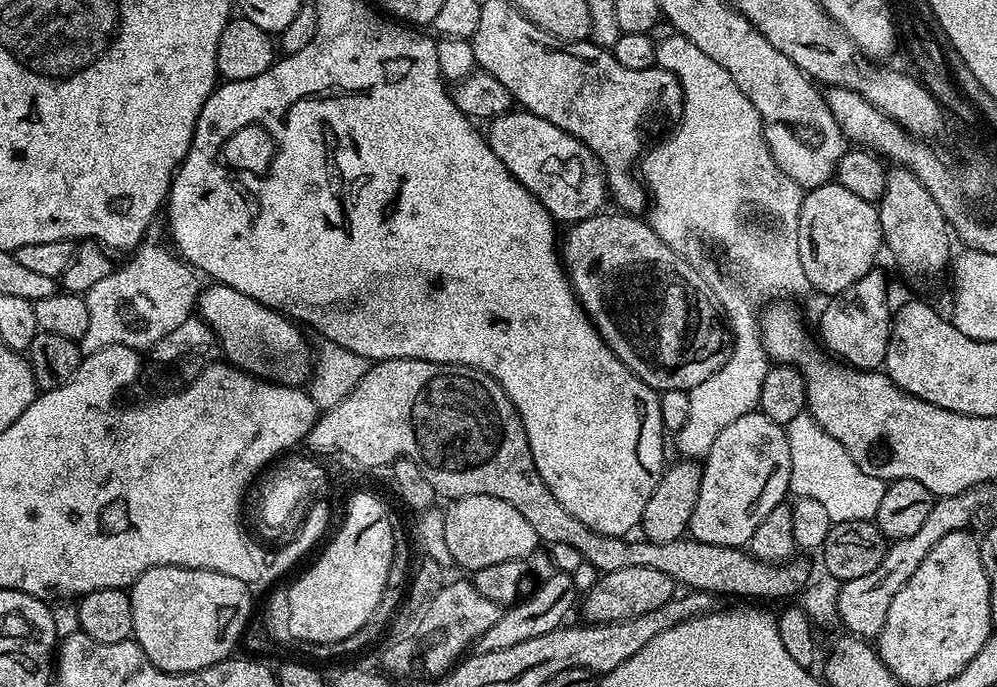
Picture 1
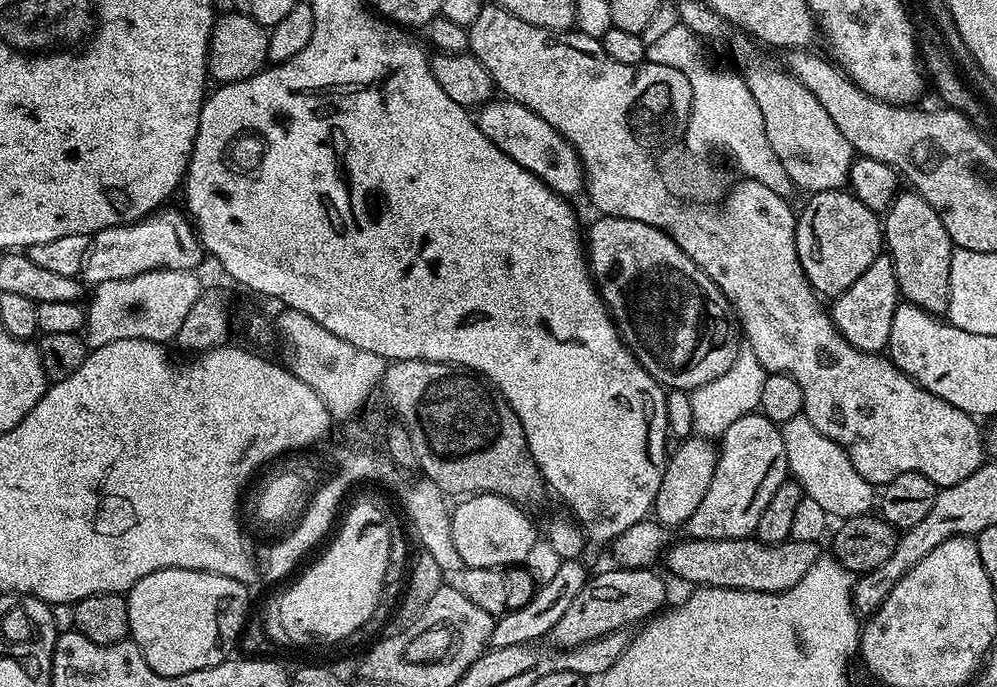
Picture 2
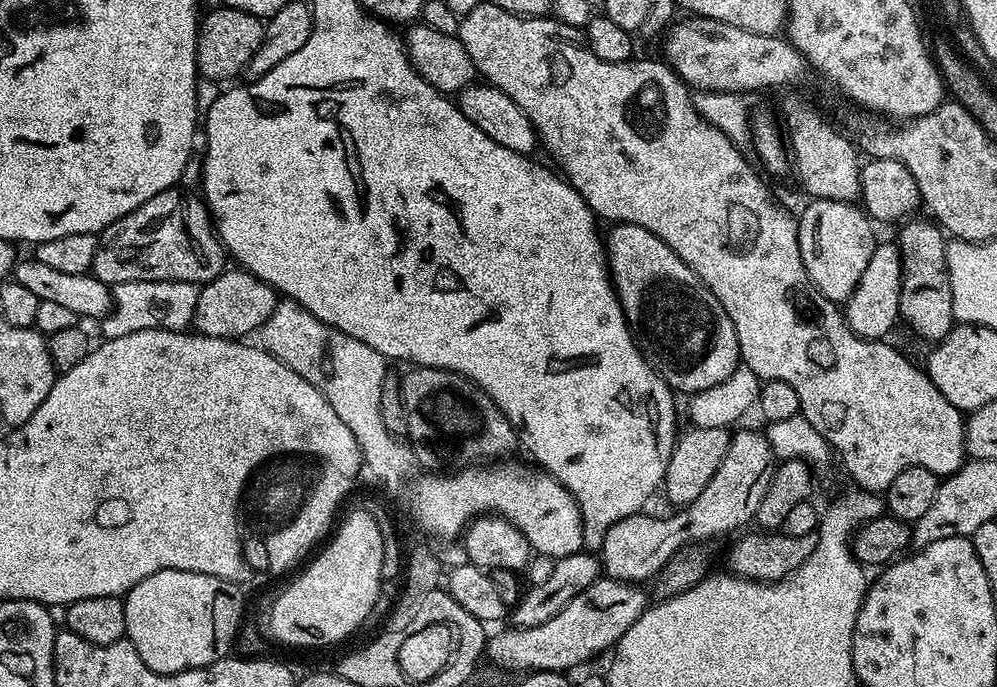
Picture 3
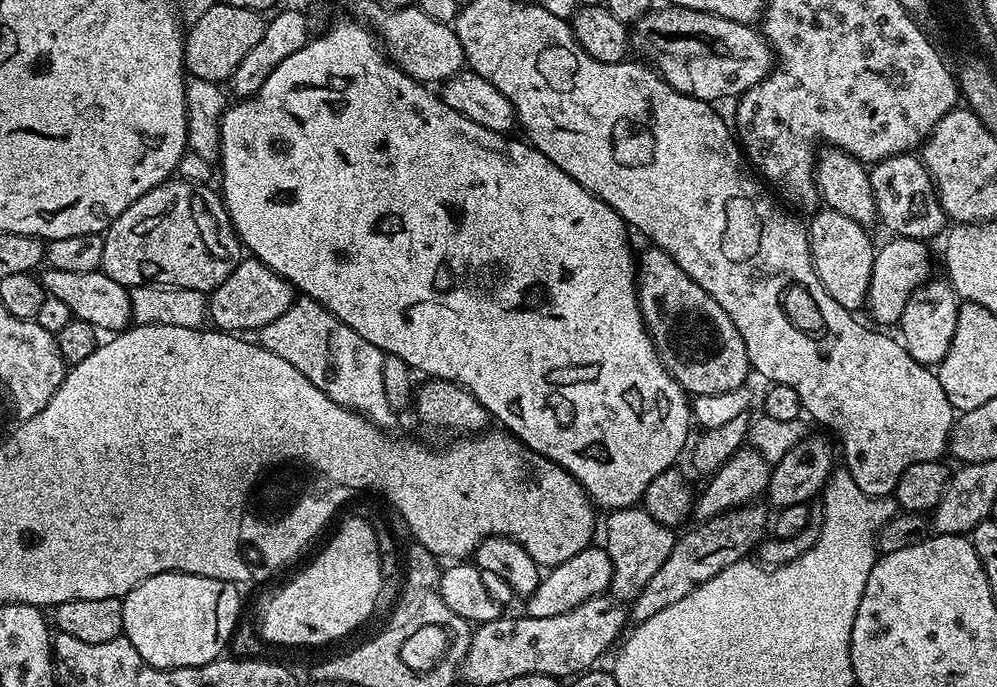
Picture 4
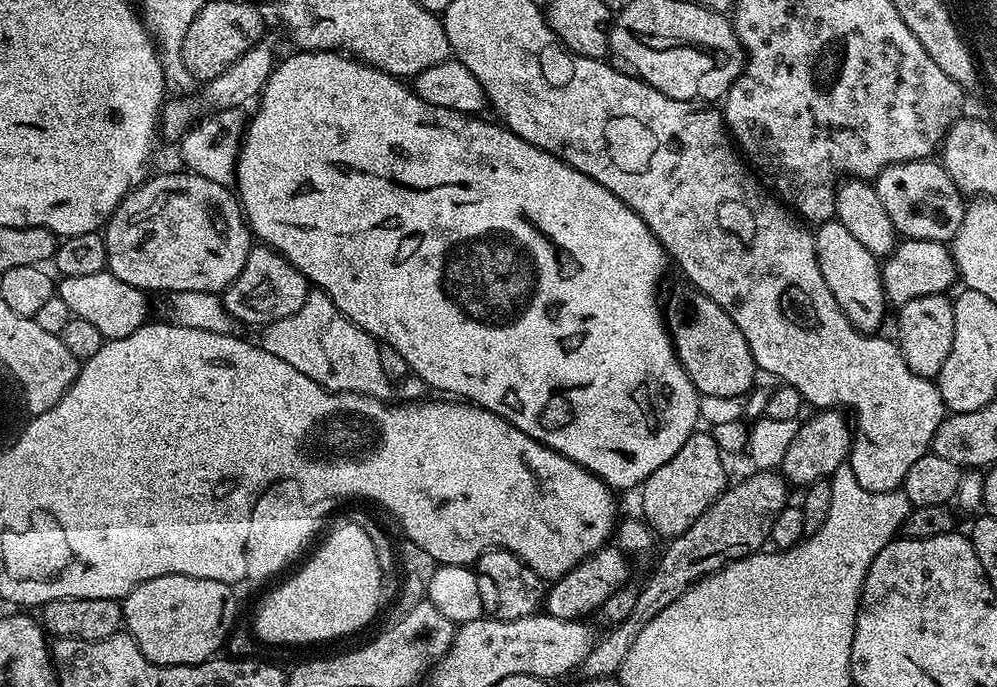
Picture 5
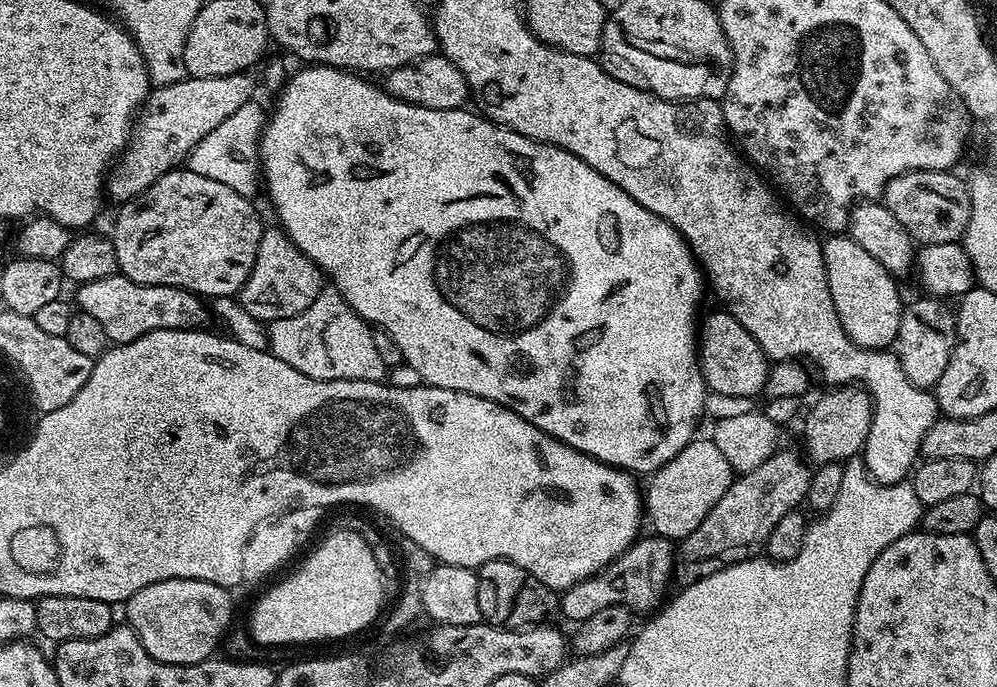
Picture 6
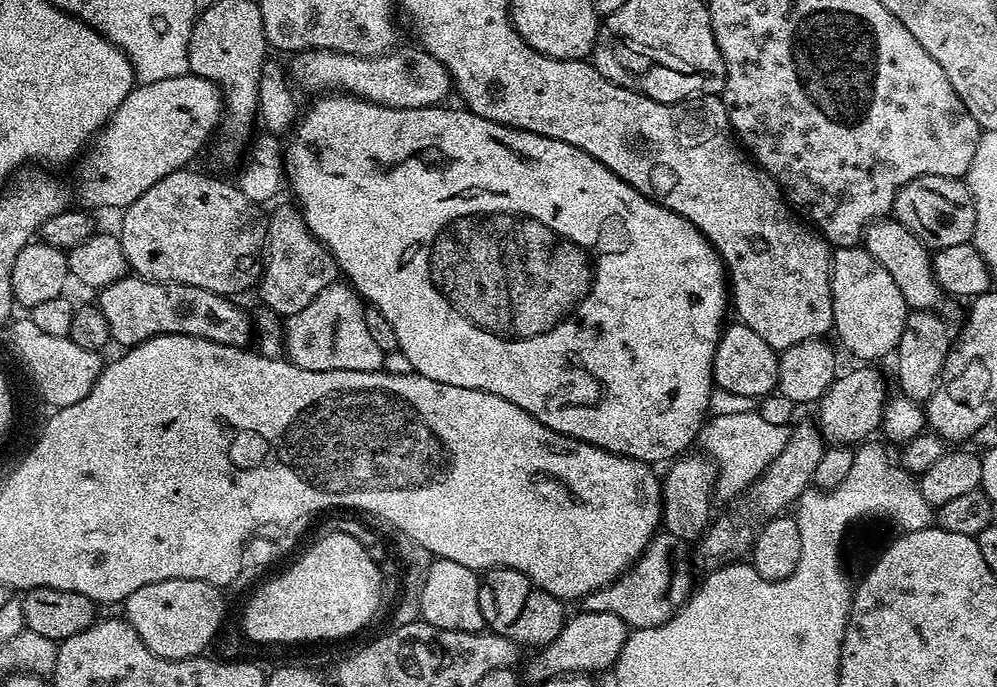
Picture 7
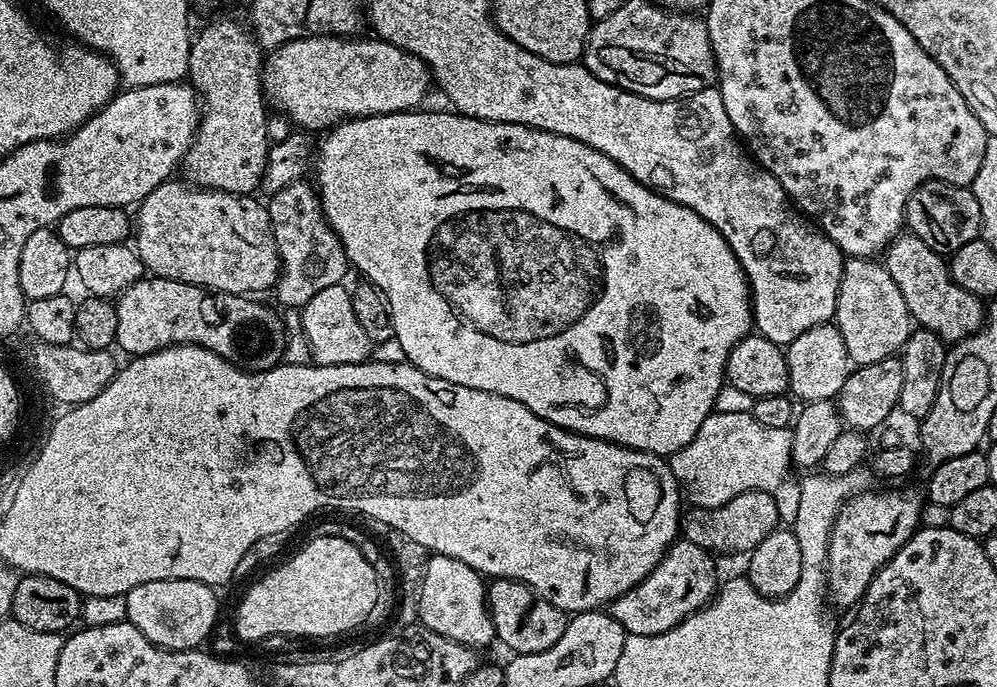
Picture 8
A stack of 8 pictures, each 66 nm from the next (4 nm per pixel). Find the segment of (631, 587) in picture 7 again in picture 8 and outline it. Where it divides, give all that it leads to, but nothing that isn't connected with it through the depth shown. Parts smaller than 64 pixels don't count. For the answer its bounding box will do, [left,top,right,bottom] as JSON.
[610,538,718,636]

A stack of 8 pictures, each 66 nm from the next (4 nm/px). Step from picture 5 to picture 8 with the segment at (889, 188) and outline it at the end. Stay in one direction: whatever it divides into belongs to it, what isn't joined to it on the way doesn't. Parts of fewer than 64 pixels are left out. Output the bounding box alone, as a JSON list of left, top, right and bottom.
[904,180,981,254]

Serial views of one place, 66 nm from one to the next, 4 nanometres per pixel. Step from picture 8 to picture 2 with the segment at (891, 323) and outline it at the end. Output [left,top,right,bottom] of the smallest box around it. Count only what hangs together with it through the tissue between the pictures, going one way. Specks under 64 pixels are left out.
[796,190,885,298]

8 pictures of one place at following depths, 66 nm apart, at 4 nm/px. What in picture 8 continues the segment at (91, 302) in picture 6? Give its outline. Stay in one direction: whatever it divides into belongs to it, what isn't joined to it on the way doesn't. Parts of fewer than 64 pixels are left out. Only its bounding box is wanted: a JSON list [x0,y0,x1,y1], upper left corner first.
[115,275,285,372]

